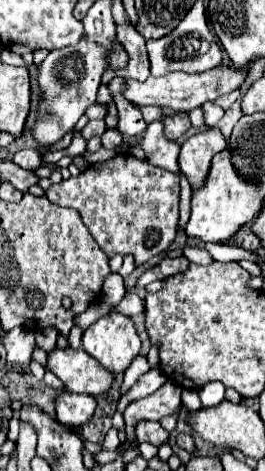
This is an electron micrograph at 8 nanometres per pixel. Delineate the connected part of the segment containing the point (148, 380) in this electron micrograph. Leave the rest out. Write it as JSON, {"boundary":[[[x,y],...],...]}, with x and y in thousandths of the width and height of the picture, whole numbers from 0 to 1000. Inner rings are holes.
{"boundary":[[[600,779],[562,783],[547,796],[525,800],[525,809],[517,809],[479,834],[457,839],[457,847],[449,847],[449,856],[442,856],[442,873],[464,877],[472,864],[479,864],[494,851],[525,847],[525,834],[585,834],[600,822],[623,817],[623,809],[630,809],[630,800],[615,796],[615,788],[608,788]]]}

